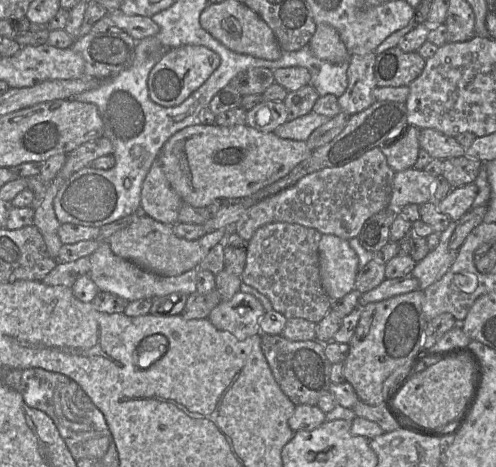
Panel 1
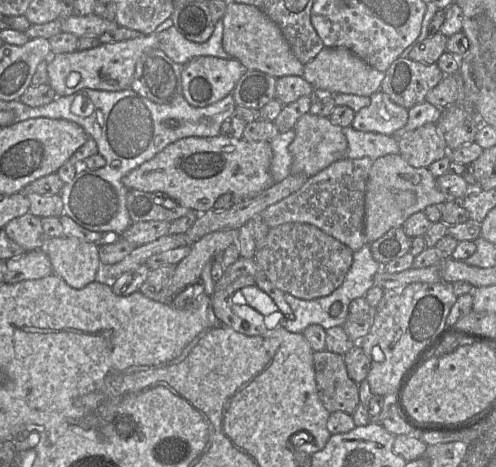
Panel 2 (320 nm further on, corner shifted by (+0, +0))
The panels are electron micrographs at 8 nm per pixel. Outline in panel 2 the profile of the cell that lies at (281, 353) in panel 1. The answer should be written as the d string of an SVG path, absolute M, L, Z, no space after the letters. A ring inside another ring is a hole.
M327 350L315 351L313 354L313 362L317 391L324 407L330 413L343 411L352 415L360 403L359 389L358 384L348 375L343 356Z

